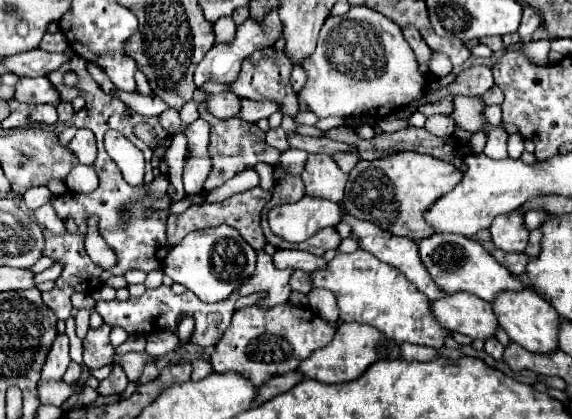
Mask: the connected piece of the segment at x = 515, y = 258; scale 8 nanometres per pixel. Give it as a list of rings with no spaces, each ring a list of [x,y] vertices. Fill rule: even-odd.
[[[494,249],[490,251],[490,255],[500,263],[504,265],[512,275],[522,275],[524,273],[524,267],[528,263],[528,257],[524,253],[506,253],[506,251],[500,251],[500,249]]]

